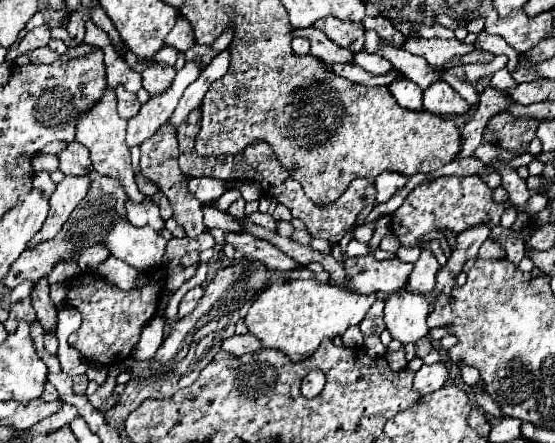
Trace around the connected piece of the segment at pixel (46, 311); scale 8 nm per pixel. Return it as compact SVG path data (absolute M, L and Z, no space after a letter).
M46 277L40 279L40 281L34 285L32 305L34 305L34 309L36 309L36 319L44 325L44 331L46 331L46 333L56 331L58 311L56 311L54 301L52 301L50 295L48 295L48 281L46 281Z

